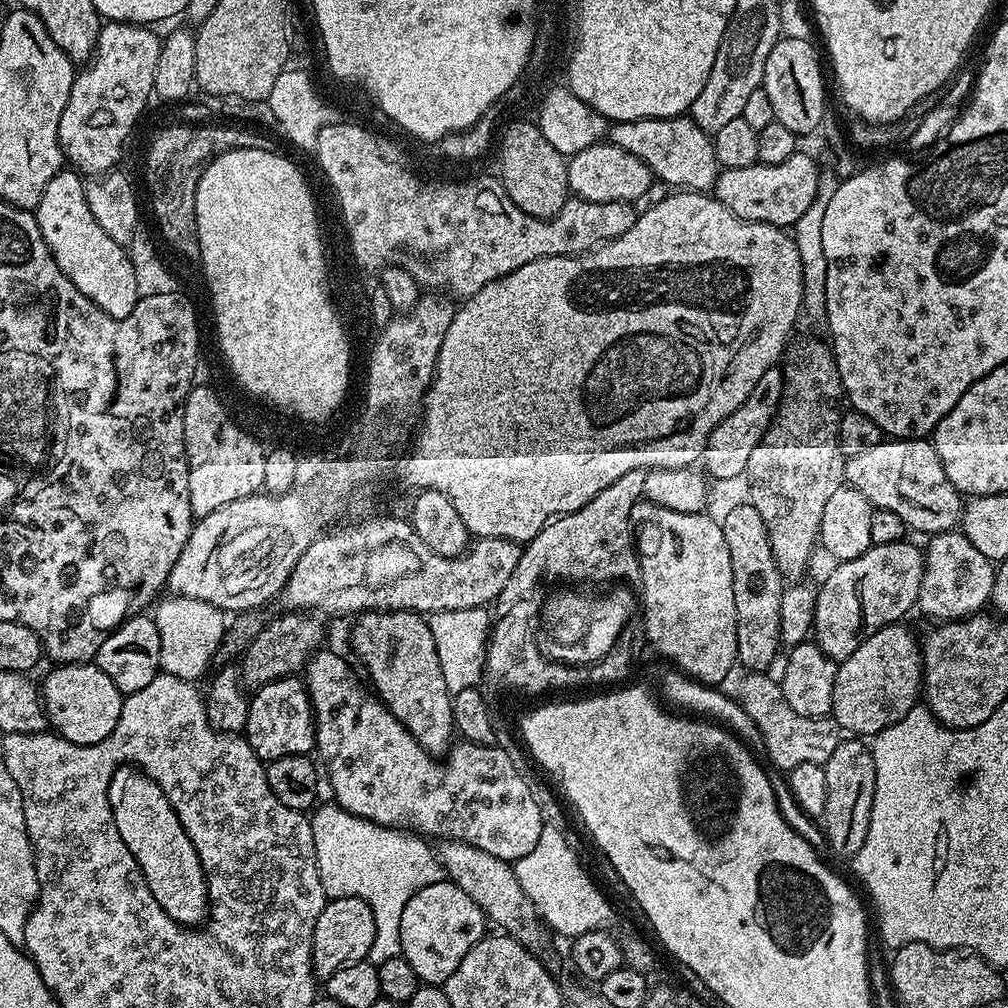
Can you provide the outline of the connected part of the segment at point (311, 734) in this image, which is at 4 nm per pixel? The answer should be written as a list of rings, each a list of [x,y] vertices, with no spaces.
[[[295,675],[283,676],[281,680],[255,689],[248,701],[246,726],[242,735],[257,758],[265,762],[311,753],[316,742],[316,721],[303,679]]]

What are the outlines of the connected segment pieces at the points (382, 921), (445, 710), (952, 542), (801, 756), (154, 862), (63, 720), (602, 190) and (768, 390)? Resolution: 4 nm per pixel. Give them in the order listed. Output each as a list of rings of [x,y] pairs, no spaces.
[[[335,802],[327,803],[324,805],[321,803],[310,816],[312,833],[316,839],[318,874],[322,878],[324,895],[333,900],[353,896],[367,902],[374,914],[376,927],[374,944],[370,946],[368,960],[375,965],[387,962],[389,958],[401,955],[400,927],[402,926],[402,910],[406,910],[406,902],[410,902],[410,898],[414,898],[414,894],[418,894],[418,890],[422,890],[428,884],[445,879],[446,873],[440,866],[440,857],[433,849],[431,852],[424,845],[427,843],[419,835],[405,834],[398,828],[383,828],[380,824],[350,814]]]
[[[368,610],[359,617],[360,620],[352,628],[352,648],[358,659],[364,663],[368,676],[372,679],[375,695],[383,700],[406,726],[406,730],[419,742],[424,749],[433,754],[447,753],[450,747],[448,739],[454,736],[452,722],[452,696],[446,686],[446,679],[442,674],[442,665],[438,660],[434,637],[427,619],[419,612],[403,610]]]
[[[963,531],[938,532],[931,537],[924,553],[924,573],[918,601],[919,611],[933,616],[933,621],[962,620],[977,615],[980,608],[992,598],[992,587],[996,581],[993,561],[985,558],[975,548],[974,542],[964,536]]]
[[[748,674],[745,675],[745,677],[745,680],[740,684],[738,699],[740,705],[746,710],[746,714],[750,714],[750,718],[754,718],[754,726],[758,726],[758,730],[760,731],[763,751],[768,751],[769,758],[772,759],[781,770],[800,766],[802,762],[814,762],[815,764],[824,765],[830,758],[830,754],[834,754],[834,750],[841,742],[842,729],[840,725],[831,718],[803,716],[802,714],[798,714],[798,710],[790,710],[790,706],[782,694],[779,683],[777,683],[775,679],[771,680],[771,675]]]
[[[125,766],[112,775],[108,797],[118,834],[122,834],[126,850],[134,854],[146,886],[150,894],[154,894],[158,906],[162,906],[162,910],[180,924],[203,925],[210,912],[208,884],[194,846],[182,822],[178,822],[178,814],[166,794],[143,772]]]
[[[95,662],[62,664],[53,669],[42,683],[42,699],[49,725],[54,729],[55,735],[75,744],[102,742],[118,722],[124,705],[122,693]]]
[[[611,142],[586,146],[568,160],[568,191],[573,197],[590,202],[614,202],[626,200],[636,202],[654,184],[652,169],[647,168],[637,156],[622,150]]]
[[[773,366],[770,370],[766,370],[766,374],[758,378],[758,386],[750,390],[750,398],[746,398],[746,402],[742,402],[742,406],[738,406],[734,414],[730,414],[725,420],[718,422],[718,426],[714,426],[702,457],[703,471],[713,481],[714,479],[736,480],[739,476],[741,479],[747,473],[750,454],[754,446],[762,442],[766,430],[776,417],[776,410],[780,407],[780,398],[784,394],[785,383],[785,377],[780,377],[779,367]]]

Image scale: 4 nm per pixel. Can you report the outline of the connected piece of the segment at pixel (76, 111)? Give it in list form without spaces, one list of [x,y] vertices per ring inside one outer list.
[[[105,23],[101,27],[99,38],[96,39],[94,59],[83,70],[75,73],[66,110],[62,110],[62,118],[58,122],[58,138],[65,161],[85,177],[102,176],[119,165],[116,163],[119,162],[148,99],[153,99],[154,66],[158,66],[162,40],[152,32],[155,31],[151,27],[142,24]]]

